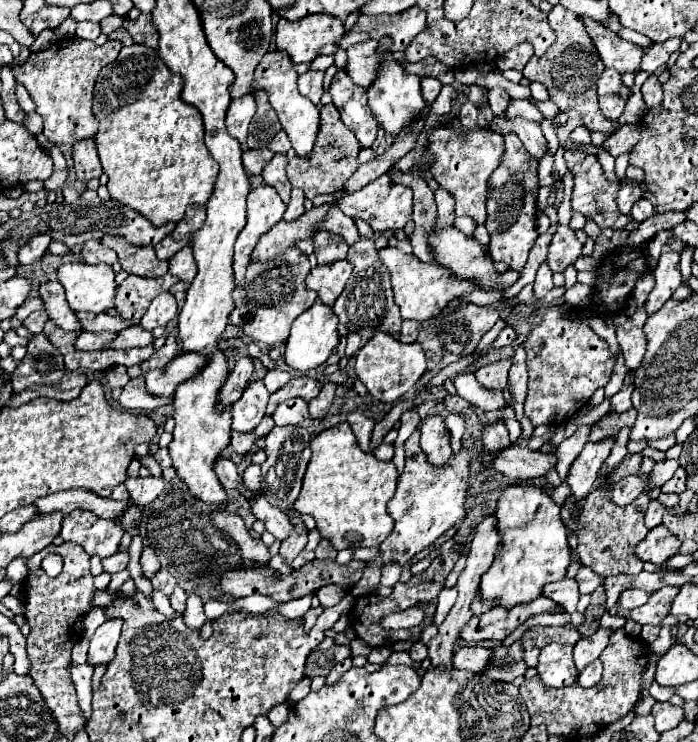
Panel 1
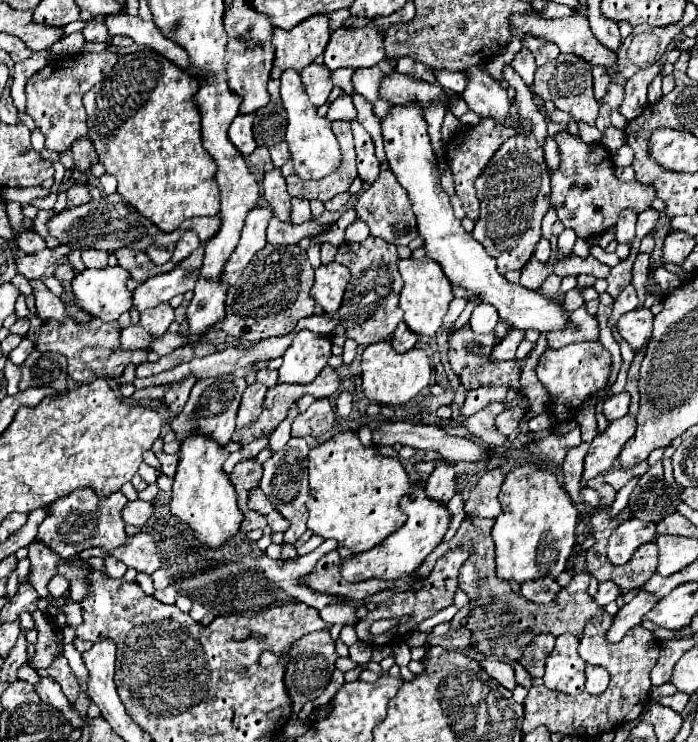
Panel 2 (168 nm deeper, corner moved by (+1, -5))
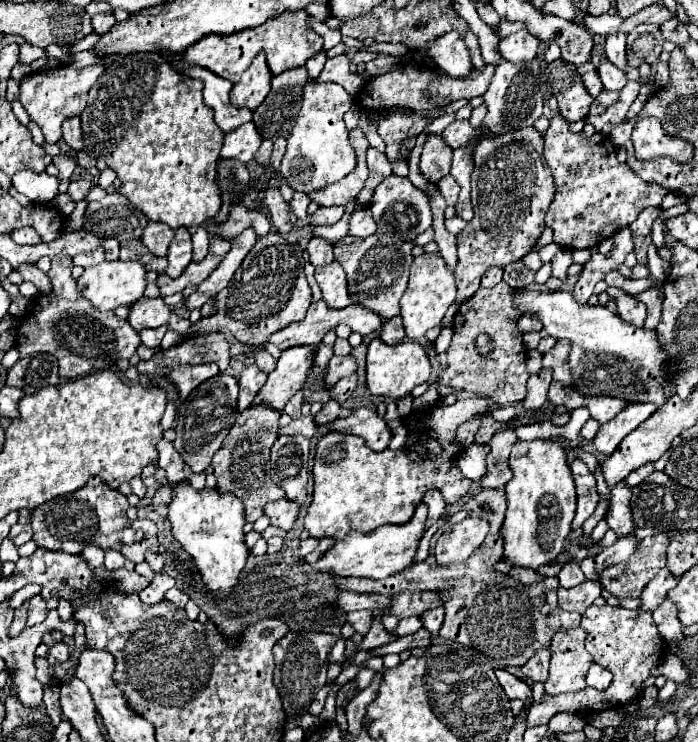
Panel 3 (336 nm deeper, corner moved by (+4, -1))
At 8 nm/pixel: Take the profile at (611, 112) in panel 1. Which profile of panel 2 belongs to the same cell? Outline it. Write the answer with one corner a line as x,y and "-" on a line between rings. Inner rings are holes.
613,83
613,85
609,87
609,91
605,93
605,97
601,99
601,103
609,105
611,109
619,109
621,103
623,103
623,87
617,85
617,83

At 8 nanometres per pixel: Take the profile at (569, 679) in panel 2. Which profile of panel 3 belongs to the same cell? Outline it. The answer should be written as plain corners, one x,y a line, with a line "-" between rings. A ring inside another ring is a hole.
582,627
554,635
550,645
550,677
544,683
548,695
582,691
586,687
584,679
592,665
592,657
584,649
586,635

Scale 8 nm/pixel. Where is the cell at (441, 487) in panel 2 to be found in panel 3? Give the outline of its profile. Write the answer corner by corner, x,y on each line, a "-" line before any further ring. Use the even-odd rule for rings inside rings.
428,491
424,495
424,503
428,505
428,519
426,519
426,529
428,529
434,521
438,521
444,515
446,503
444,503
440,491

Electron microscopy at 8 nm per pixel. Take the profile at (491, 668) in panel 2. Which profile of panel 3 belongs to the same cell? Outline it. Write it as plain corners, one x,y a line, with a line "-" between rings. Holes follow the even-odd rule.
498,669
498,671
496,671
496,677
498,677
502,689
506,691
508,699
522,699
522,701
526,703
526,711
524,711
524,721
526,721
526,713
530,711
530,705
534,703
530,685
526,685
522,679
514,677
512,673
508,673
508,671
504,671
504,669

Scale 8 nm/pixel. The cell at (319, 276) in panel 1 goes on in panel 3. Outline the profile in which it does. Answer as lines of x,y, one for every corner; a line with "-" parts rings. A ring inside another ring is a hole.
332,261
328,265
316,267
316,281
322,289
322,297
332,309
344,309
352,303
348,295
348,283
346,273
338,261

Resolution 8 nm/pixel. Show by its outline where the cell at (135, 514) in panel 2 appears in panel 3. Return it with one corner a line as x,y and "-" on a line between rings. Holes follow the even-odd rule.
166,483
166,485
162,485
158,491
156,491
156,495
154,495
154,505
170,505
172,503
172,497
174,497
174,483

